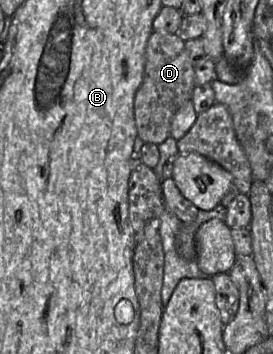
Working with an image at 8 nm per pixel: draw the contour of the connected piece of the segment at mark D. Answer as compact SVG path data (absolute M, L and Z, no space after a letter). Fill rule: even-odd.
M153 31L147 41L143 81L134 98L134 116L138 137L144 142L159 145L171 137L171 123L177 111L192 100L196 87L194 66L188 58L185 43L177 34L162 34Z

